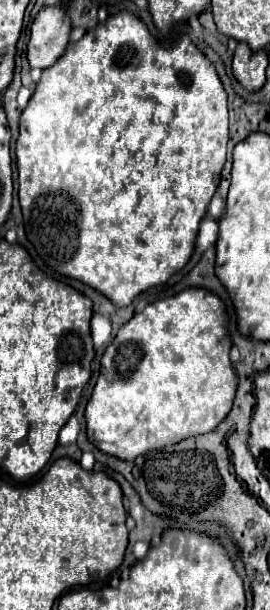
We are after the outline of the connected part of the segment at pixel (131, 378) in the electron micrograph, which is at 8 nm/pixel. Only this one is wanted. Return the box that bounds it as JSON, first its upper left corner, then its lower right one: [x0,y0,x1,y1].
[85,288,239,460]

